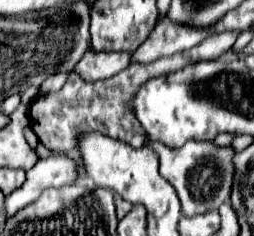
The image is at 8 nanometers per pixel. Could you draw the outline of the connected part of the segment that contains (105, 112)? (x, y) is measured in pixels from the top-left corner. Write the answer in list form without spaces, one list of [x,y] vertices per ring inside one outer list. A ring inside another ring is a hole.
[[[230,31],[218,33],[218,35],[208,37],[206,41],[198,43],[196,47],[192,47],[194,57],[190,55],[192,49],[188,49],[174,57],[156,59],[152,63],[130,63],[124,71],[116,73],[110,79],[102,79],[102,81],[84,81],[76,71],[72,71],[68,83],[60,91],[40,95],[38,99],[34,99],[34,103],[30,105],[32,129],[38,135],[38,139],[54,153],[68,153],[70,149],[74,149],[76,135],[80,131],[100,131],[112,139],[126,141],[134,149],[140,149],[142,145],[146,145],[146,135],[144,135],[138,119],[130,111],[130,101],[132,101],[132,95],[138,91],[138,87],[156,75],[166,75],[170,71],[178,71],[196,61],[220,59],[224,53],[228,53],[228,49],[232,47],[234,41],[236,41],[236,33],[230,33]]]

